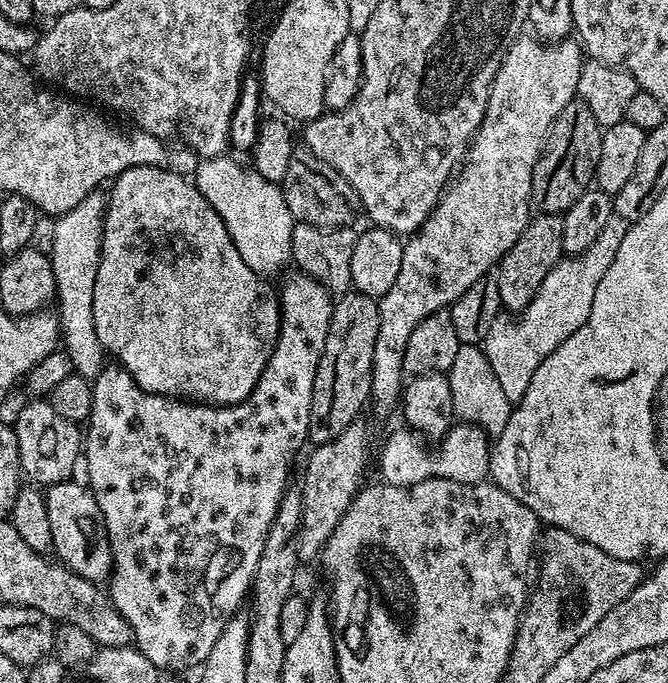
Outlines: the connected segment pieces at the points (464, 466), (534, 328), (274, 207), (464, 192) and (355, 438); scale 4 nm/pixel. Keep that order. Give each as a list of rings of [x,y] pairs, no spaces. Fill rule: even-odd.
[[[465,422],[453,423],[452,428],[435,446],[429,446],[417,433],[411,430],[403,431],[394,433],[385,442],[384,449],[380,452],[379,479],[383,483],[394,486],[414,486],[414,482],[426,482],[426,478],[446,478],[463,484],[478,484],[489,475],[492,467],[492,450],[490,436],[483,428]]]
[[[612,215],[598,238],[584,252],[560,259],[550,274],[542,278],[538,294],[523,312],[494,318],[494,326],[490,326],[482,349],[509,400],[519,402],[523,398],[526,386],[530,386],[530,378],[534,378],[534,370],[538,370],[538,366],[542,366],[542,362],[546,362],[546,358],[550,358],[550,354],[554,354],[554,350],[558,350],[558,346],[562,346],[562,342],[590,318],[594,290],[598,290],[602,274],[610,270],[610,262],[614,262],[614,254],[618,254],[618,246],[622,246],[628,226],[629,221]]]
[[[231,155],[210,156],[199,161],[194,183],[196,189],[214,206],[216,213],[227,226],[231,241],[242,254],[242,262],[259,276],[272,278],[275,272],[283,273],[292,258],[293,219],[290,206],[286,206],[284,190],[280,184],[262,178],[247,163],[231,160]]]
[[[565,38],[555,42],[535,42],[524,44],[517,42],[510,46],[500,64],[498,74],[494,78],[492,88],[488,92],[486,114],[478,126],[472,145],[455,173],[454,179],[440,195],[440,201],[426,218],[426,222],[407,237],[402,266],[398,269],[398,278],[394,286],[382,297],[379,297],[380,321],[378,322],[378,342],[374,342],[374,366],[372,367],[372,395],[370,408],[378,415],[397,411],[402,400],[406,383],[404,371],[404,355],[406,342],[410,342],[410,334],[414,334],[414,326],[422,322],[430,314],[448,308],[474,282],[489,275],[497,267],[514,242],[524,232],[530,219],[532,203],[532,175],[534,166],[544,148],[544,140],[552,129],[554,118],[571,100],[577,99],[576,87],[578,74],[582,74],[582,66],[586,59],[581,45],[575,39]]]
[[[363,423],[351,424],[334,442],[315,445],[312,457],[304,468],[304,485],[298,488],[302,498],[302,522],[296,535],[296,553],[302,562],[308,562],[323,553],[330,534],[342,522],[348,507],[362,488],[360,479],[368,464],[368,432]]]

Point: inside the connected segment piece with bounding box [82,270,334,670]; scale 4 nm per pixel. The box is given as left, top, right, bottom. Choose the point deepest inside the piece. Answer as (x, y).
(188, 492)

